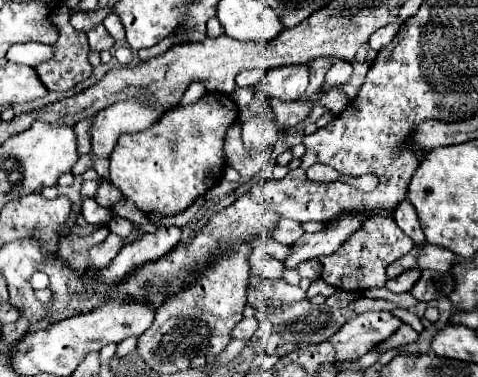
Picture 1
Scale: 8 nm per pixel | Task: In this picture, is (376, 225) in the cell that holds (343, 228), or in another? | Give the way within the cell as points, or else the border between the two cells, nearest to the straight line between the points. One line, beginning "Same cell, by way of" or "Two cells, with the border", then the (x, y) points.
Two cells, with the border (319, 258), (335, 253), (342, 246), (342, 243), (362, 226), (366, 217)

